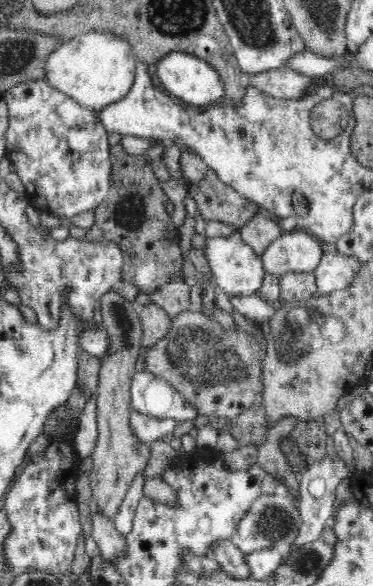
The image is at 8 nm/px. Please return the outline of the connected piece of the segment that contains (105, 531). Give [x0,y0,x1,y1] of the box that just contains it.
[90,502,128,563]

